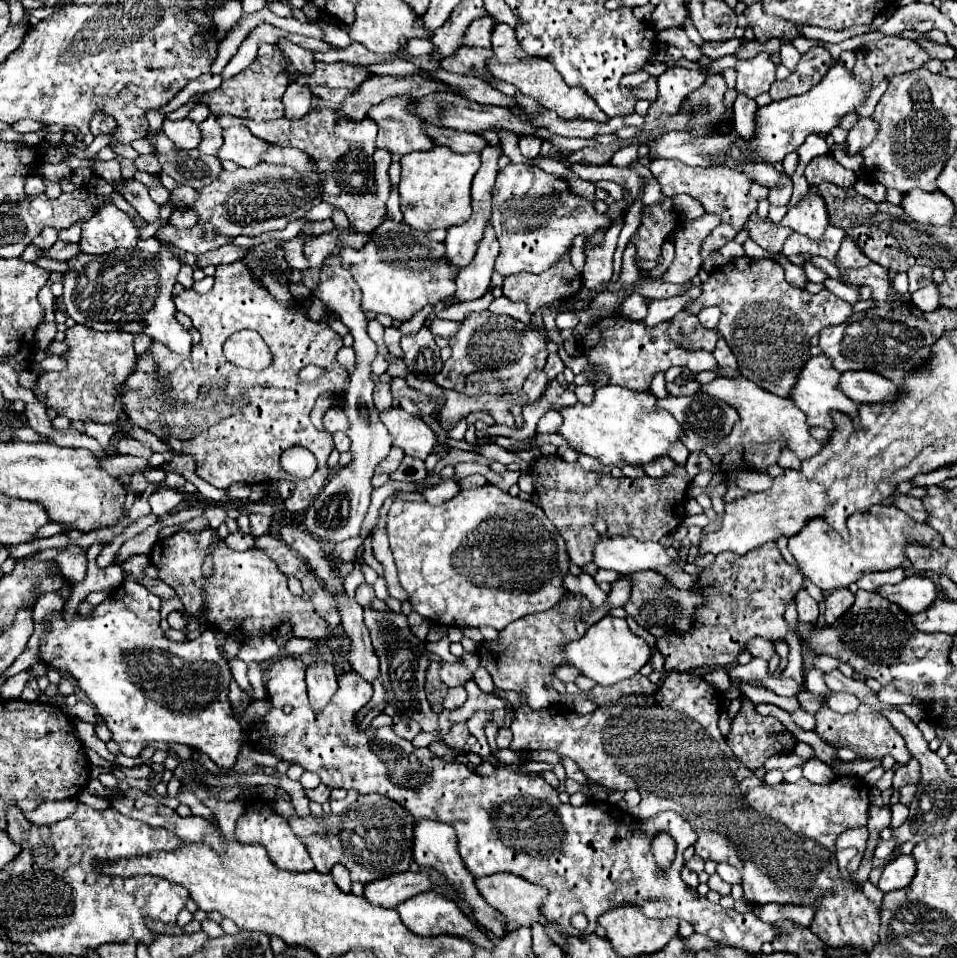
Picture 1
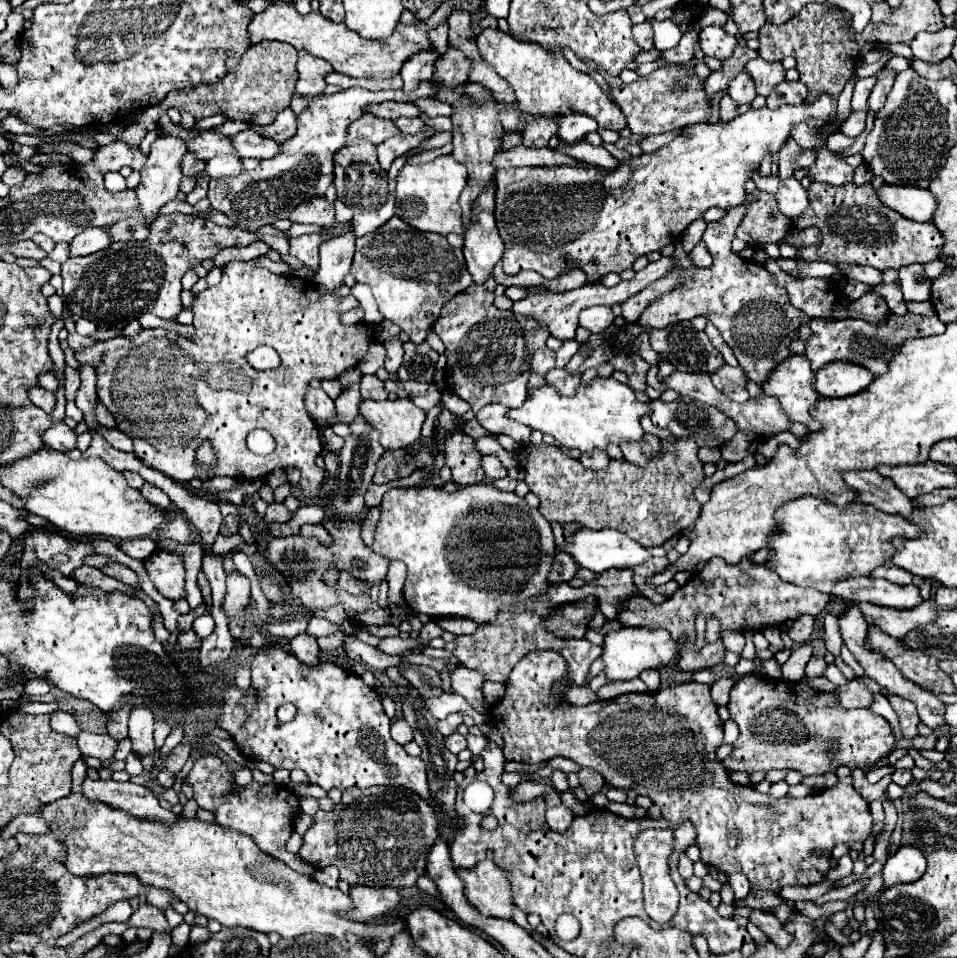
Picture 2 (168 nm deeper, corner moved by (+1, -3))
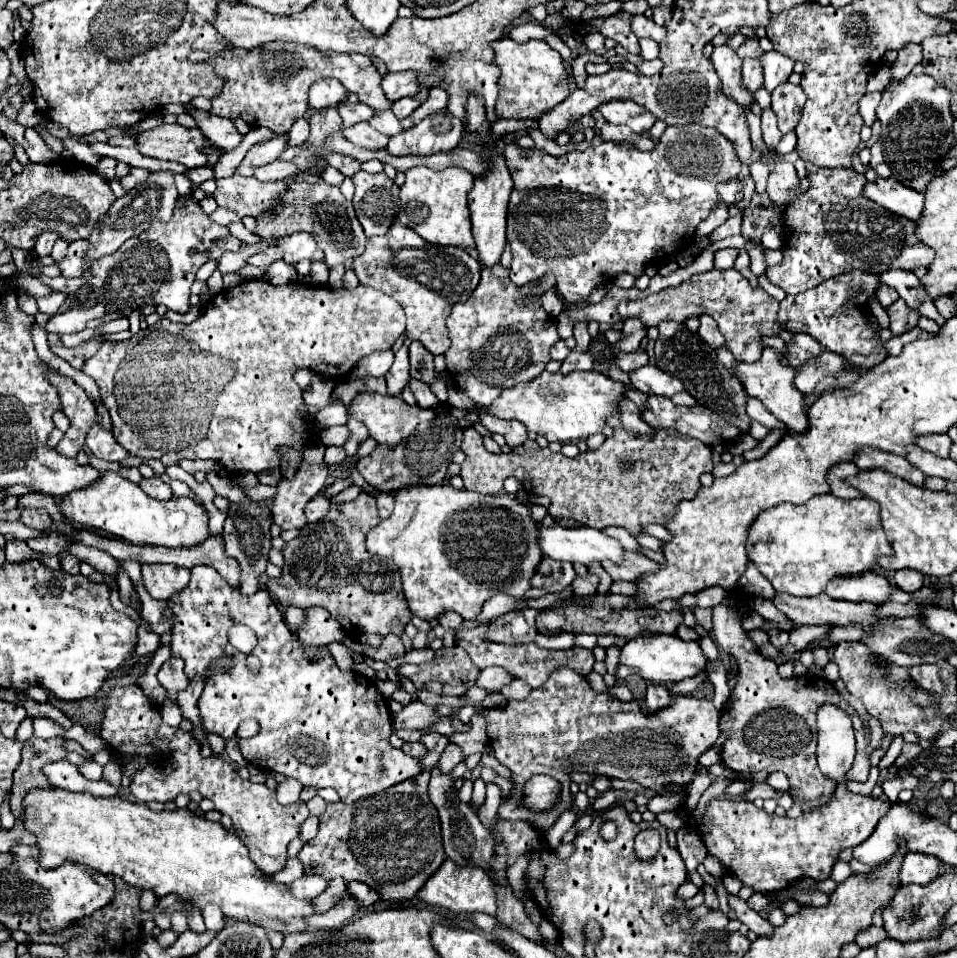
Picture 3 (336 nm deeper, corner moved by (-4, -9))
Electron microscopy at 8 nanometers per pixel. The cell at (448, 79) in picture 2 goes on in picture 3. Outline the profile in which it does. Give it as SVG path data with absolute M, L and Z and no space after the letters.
M431 90L427 102L421 104L421 106L411 114L411 120L413 120L415 124L419 124L423 118L427 118L427 116L431 116L431 114L443 110L443 108L447 106L447 100L449 100L449 94L447 94L445 90Z

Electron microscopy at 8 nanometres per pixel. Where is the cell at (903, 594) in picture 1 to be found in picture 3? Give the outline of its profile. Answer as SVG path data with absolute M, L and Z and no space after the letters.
M823 494L813 496L805 504L773 506L761 512L751 524L747 552L751 562L755 562L759 572L777 592L817 596L825 590L827 596L837 600L873 604L887 604L893 600L891 584L883 576L869 572L879 556L892 556L894 553L881 528L877 502L869 498L841 500L831 494Z

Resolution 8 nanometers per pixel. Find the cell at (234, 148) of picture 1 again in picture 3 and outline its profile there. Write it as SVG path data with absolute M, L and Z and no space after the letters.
M161 124L159 128L141 132L137 138L137 150L141 154L173 160L185 168L209 166L209 148L213 144L207 136L201 136L201 130L189 130L179 124Z

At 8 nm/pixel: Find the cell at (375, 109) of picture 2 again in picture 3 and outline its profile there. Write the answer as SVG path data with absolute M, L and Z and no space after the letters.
M359 102L355 106L339 106L339 114L343 118L343 126L347 128L357 122L369 122L377 114L377 110Z

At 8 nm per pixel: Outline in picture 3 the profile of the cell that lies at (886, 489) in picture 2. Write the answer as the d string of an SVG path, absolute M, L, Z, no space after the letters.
M853 462L833 466L833 470L829 470L829 474L827 474L831 494L839 496L839 498L861 498L861 492L857 492L857 488L853 488L851 484L847 484L849 474L857 474L857 472L859 472L859 468Z

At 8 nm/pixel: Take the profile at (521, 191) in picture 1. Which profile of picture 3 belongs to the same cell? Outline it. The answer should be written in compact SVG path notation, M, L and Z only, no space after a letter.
M687 124L687 126L669 126L663 136L659 138L659 142L655 144L655 148L651 152L641 152L635 146L623 146L623 144L613 144L613 142L601 142L597 148L587 148L585 152L573 150L561 158L549 156L537 148L529 148L529 150L521 150L515 144L509 144L505 148L505 160L507 160L507 168L513 176L513 192L511 192L511 200L509 200L509 212L507 212L507 240L511 244L511 254L513 254L513 264L511 264L511 280L517 286L527 284L529 280L541 278L545 272L553 272L557 278L557 292L561 294L561 298L567 304L577 304L583 302L593 288L597 288L599 284L603 284L605 280L613 280L617 274L627 272L635 278L639 278L645 272L645 266L649 262L655 260L663 260L663 258L671 258L673 254L685 252L691 244L693 244L693 234L699 222L703 222L711 210L723 200L717 192L717 184L721 182L731 182L737 178L737 174L741 172L741 162L737 156L737 146L735 142L731 142L729 138L721 136L721 132L713 130L713 128L705 128L699 124Z

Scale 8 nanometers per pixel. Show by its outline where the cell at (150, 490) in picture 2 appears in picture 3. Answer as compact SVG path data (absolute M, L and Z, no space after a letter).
M155 476L153 478L143 478L139 486L151 498L157 498L157 500L169 500L169 498L173 498L169 484L165 484L161 478L155 478Z

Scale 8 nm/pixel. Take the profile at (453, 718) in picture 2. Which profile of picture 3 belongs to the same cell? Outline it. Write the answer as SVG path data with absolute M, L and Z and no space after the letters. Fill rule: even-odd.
M437 732L423 734L421 742L427 746L427 756L421 760L425 772L413 780L405 780L387 788L379 796L361 798L355 804L327 804L327 810L319 816L317 836L303 846L299 860L305 866L305 874L321 874L325 878L341 876L345 882L359 880L379 892L383 900L409 900L423 884L437 872L445 860L441 842L439 816L435 806L429 802L427 784L429 770L437 764L441 752L447 748L449 738ZM343 820L343 832L341 832ZM411 830L425 830L423 838L409 834ZM343 840L343 848L341 848Z

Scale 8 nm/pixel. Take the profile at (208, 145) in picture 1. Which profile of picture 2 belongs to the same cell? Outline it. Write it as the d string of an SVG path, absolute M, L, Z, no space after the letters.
M186 154L182 158L182 174L184 176L200 176L204 166L206 166L206 162L200 162L200 160L192 158L192 154Z

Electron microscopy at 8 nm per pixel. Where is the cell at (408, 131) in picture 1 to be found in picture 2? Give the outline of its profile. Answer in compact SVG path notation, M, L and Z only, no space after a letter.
M364 114L362 118L354 120L348 126L346 142L356 142L356 138L360 138L360 140L366 140L366 142L378 146L384 140L388 140L392 134L398 134L396 124L392 120L382 120L372 114Z

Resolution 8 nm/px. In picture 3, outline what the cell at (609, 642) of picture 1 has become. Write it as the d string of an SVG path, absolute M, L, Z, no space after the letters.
M657 634L657 636L637 636L629 640L621 648L621 664L631 668L643 680L649 680L653 684L665 684L691 678L697 672L705 670L705 656L697 642L683 642L679 636L673 634Z

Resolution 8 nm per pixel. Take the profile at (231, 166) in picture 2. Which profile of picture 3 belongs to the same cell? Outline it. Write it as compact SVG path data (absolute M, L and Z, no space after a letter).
M275 160L271 164L265 164L261 168L253 170L253 178L261 180L261 182L269 182L269 180L283 180L287 176L291 176L293 172L297 172L293 168L291 162L283 162L283 160Z

